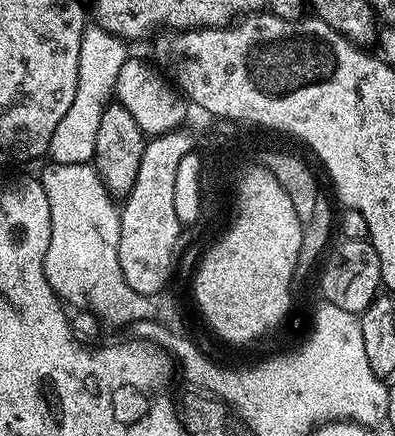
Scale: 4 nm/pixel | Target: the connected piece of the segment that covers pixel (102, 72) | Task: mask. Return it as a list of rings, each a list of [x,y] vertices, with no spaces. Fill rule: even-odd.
[[[97,24],[87,25],[82,32],[75,97],[71,107],[53,131],[52,141],[49,142],[47,155],[53,163],[78,165],[89,163],[93,159],[100,117],[113,95],[118,72],[130,56],[127,48],[129,47],[125,41]]]

